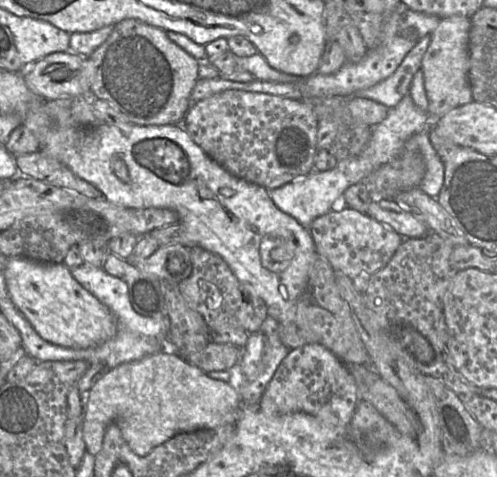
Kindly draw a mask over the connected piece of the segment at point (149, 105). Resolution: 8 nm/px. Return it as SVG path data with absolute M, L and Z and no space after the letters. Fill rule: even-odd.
M126 19L115 24L108 39L88 57L93 65L89 91L95 100L105 101L122 113L129 124L142 127L180 124L191 106L190 95L199 78L200 62L172 42L167 32L140 20Z

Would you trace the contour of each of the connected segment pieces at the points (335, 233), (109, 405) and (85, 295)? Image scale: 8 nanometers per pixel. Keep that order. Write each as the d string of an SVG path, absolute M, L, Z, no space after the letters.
M341 205L316 218L308 231L317 254L325 258L335 272L341 272L351 279L362 274L371 276L384 268L403 242L403 237L393 230L364 213Z
M163 350L141 360L123 363L100 377L86 394L83 439L86 452L96 455L103 446L107 427L115 423L131 450L146 456L156 446L177 434L212 429L238 416L240 397L228 383L210 378L204 371L173 351Z
M6 258L4 276L12 303L44 340L68 348L86 348L116 334L111 310L81 286L64 263Z

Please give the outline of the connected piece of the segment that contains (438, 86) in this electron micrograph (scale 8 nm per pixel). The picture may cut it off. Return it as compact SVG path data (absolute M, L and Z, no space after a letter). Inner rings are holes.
M454 15L441 20L431 34L431 41L422 58L421 70L429 101L428 112L433 118L474 101L468 78L470 27L470 17Z

